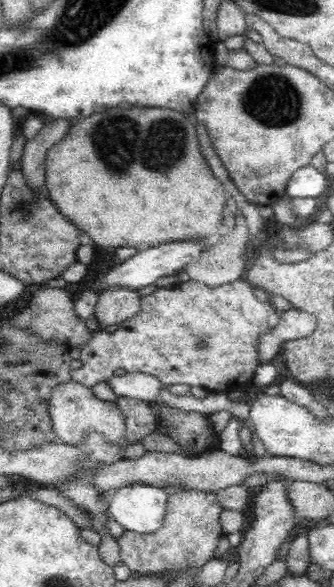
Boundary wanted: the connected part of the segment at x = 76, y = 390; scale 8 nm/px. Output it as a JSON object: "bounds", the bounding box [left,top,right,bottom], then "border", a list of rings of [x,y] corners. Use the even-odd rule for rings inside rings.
{"bounds":[49,381,126,448],"border":[[[77,381],[58,383],[53,387],[53,390],[50,391],[49,414],[54,433],[60,442],[73,448],[82,442],[82,435],[88,430],[101,431],[109,442],[115,443],[117,446],[121,444],[125,435],[126,416],[115,405],[115,402],[102,401],[95,396],[91,387]]]}

